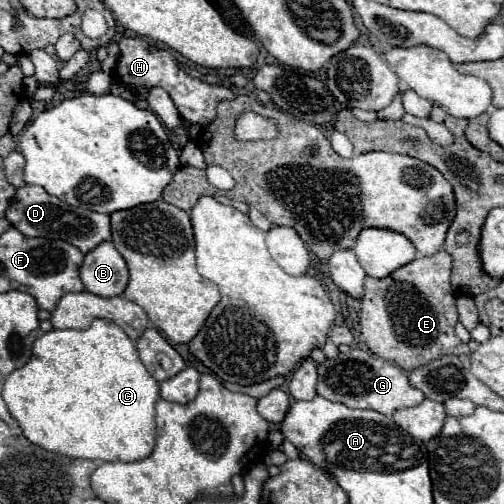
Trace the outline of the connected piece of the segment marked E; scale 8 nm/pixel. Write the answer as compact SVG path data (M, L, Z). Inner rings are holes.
M439 251L431 257L419 257L401 269L393 271L389 277L383 279L365 279L365 293L361 299L361 335L365 345L379 357L393 361L405 371L415 369L417 365L425 365L433 359L439 359L441 355L469 355L469 349L465 343L459 341L455 335L455 323L457 323L457 295L451 293L453 287L449 283L451 275L451 255L447 251Z

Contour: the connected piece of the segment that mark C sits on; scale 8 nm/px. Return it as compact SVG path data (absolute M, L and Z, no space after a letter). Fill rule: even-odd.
M95 319L89 329L53 329L33 343L31 359L13 371L3 385L3 399L17 419L23 435L53 453L91 461L141 461L155 447L155 403L159 383L147 373L135 343L125 331L107 319Z

